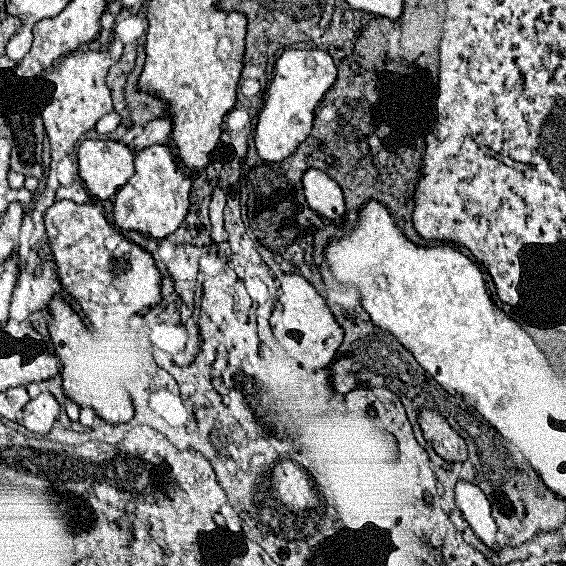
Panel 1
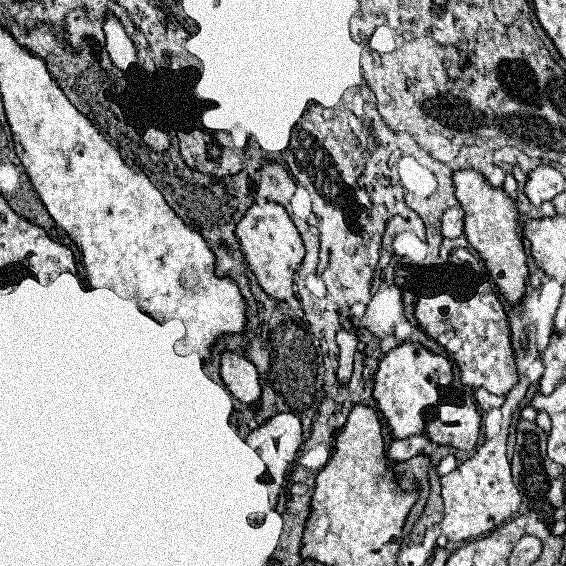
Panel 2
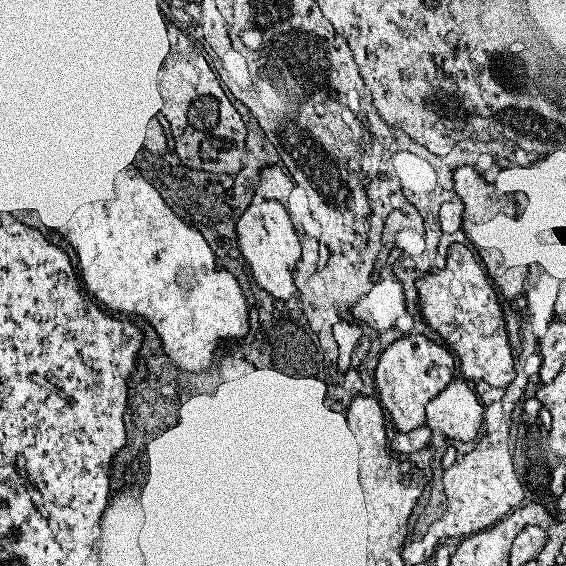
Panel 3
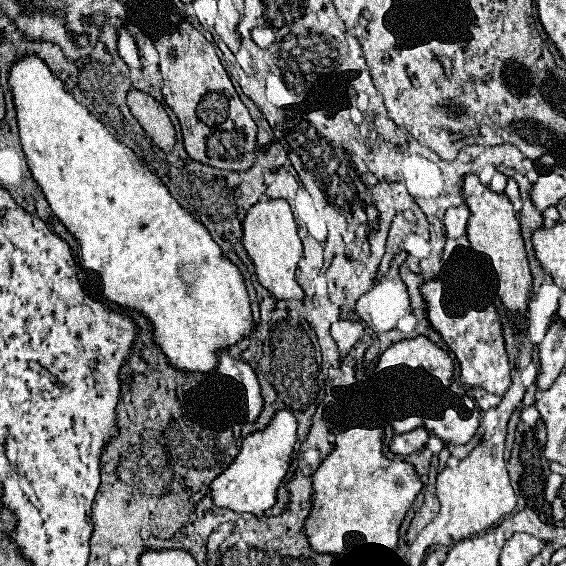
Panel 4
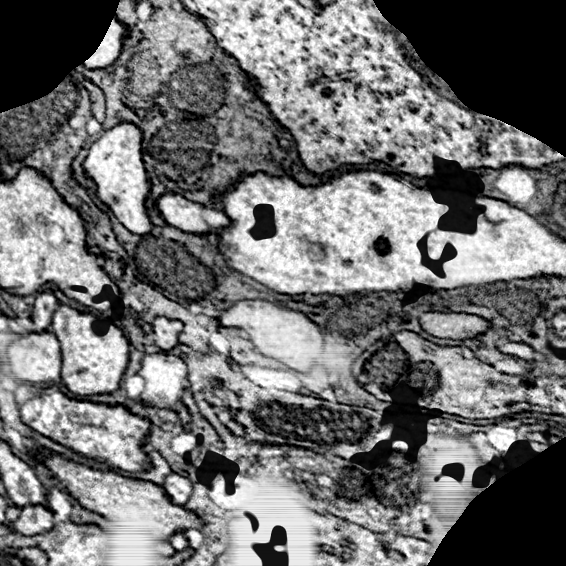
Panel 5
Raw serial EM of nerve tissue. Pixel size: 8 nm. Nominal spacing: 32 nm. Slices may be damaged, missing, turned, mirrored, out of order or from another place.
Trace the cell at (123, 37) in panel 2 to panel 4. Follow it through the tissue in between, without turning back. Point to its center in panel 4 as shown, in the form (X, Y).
(128, 49)

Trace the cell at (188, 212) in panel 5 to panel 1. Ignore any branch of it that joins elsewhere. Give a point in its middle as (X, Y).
(322, 194)

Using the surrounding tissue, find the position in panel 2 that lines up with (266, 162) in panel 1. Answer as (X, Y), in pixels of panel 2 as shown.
(291, 410)

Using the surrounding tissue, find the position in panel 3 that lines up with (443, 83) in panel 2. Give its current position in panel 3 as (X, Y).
(436, 77)

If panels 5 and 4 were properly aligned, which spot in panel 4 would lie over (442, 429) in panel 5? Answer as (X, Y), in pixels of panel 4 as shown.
(240, 61)

